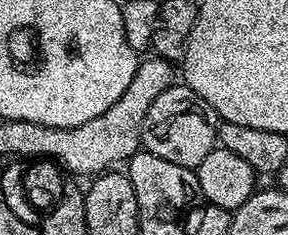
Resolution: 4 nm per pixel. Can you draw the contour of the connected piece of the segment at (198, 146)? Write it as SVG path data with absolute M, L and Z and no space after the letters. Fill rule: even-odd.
M172 84L149 106L140 140L142 149L167 162L192 170L217 146L219 119L216 112L186 84Z

